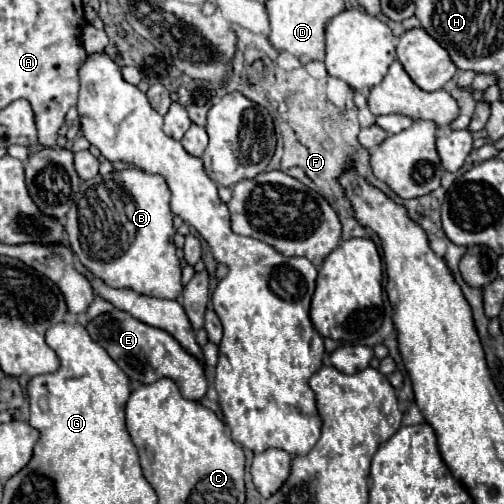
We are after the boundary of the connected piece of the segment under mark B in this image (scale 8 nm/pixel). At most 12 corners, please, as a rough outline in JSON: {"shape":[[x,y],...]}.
{"shape":[[160,174],[84,180],[66,214],[110,288],[176,300],[182,268]]}

